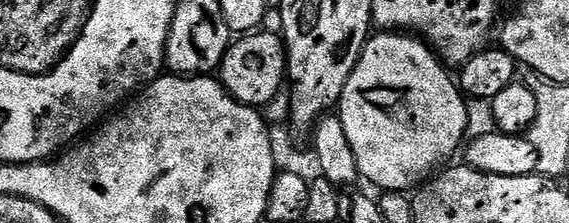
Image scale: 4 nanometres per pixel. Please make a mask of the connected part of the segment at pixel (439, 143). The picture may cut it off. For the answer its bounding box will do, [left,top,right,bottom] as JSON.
[338,33,468,193]

